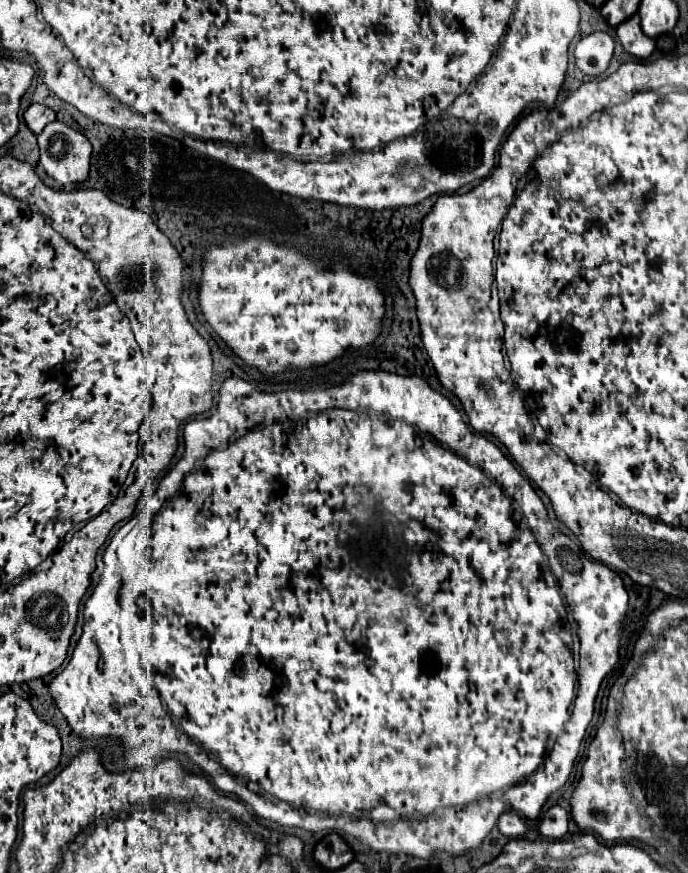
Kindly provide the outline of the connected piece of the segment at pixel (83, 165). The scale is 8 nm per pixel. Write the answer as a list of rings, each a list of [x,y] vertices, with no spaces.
[[[55,120],[37,136],[43,170],[59,184],[83,182],[89,176],[91,142],[77,130]]]

